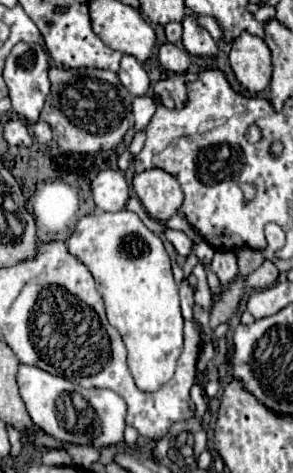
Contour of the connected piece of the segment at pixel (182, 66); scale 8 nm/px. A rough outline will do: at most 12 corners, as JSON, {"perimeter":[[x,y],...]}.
{"perimeter":[[160,45],[158,59],[164,69],[184,73],[190,55],[180,45]]}

